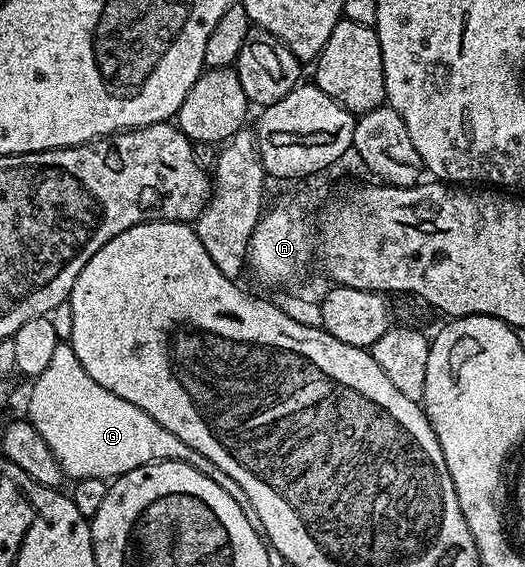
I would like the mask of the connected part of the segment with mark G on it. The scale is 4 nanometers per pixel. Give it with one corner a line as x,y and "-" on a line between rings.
60,343
56,347
48,367
36,378
33,378
30,389
30,413
28,420
44,435
48,447
52,447
52,455
60,463
63,474
70,479
113,479
122,477
128,471
136,471
136,467
151,465
157,461
179,461
196,467
212,483
224,487
228,495
238,498
244,511
244,519
252,523
252,527
261,530
260,515
252,508
247,497
242,496
240,483
220,471
212,459
200,455
184,439
176,439
172,431
160,427
152,415
140,411
136,403
128,403
128,399
120,399
120,395
112,395
108,387
100,387
88,371
76,359
76,351
68,343

